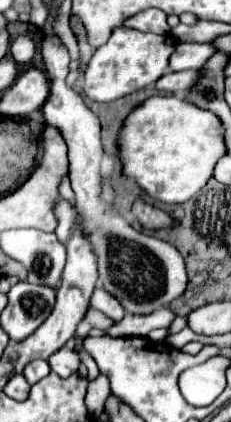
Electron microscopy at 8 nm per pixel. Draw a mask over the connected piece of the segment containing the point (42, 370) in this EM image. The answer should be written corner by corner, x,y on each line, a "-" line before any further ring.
45,359
31,361
31,363
25,367
25,371
23,371
23,375
25,375
25,379
27,379
29,385
35,385
35,383
41,381
43,377
47,377
49,373
51,373
51,369
49,369
49,365
47,365

